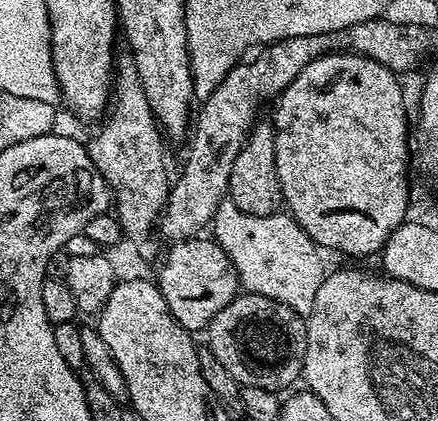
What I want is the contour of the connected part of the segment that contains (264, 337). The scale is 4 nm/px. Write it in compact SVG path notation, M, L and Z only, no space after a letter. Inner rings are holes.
M240 293L222 313L209 321L206 328L206 345L218 357L218 362L230 372L230 377L238 381L241 388L258 386L262 389L279 392L280 387L288 387L295 379L301 378L306 357L306 337L308 324L305 316L287 307L281 300L251 293Z

